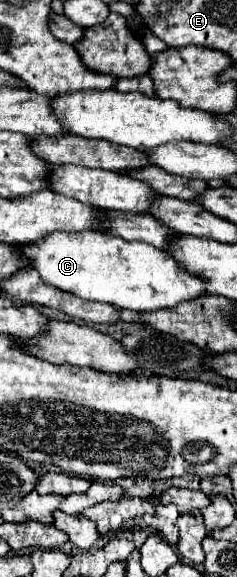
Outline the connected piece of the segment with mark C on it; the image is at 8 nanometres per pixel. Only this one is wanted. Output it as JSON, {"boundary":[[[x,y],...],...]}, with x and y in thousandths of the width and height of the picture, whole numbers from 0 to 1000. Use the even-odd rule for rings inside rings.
{"boundary":[[[219,402],[152,423],[93,426],[84,437],[135,451],[135,461],[194,492],[329,516],[447,523],[498,534],[650,541],[667,534],[743,534],[785,520],[869,510],[869,485],[751,461],[700,433],[616,419],[532,419],[447,402]]]}

